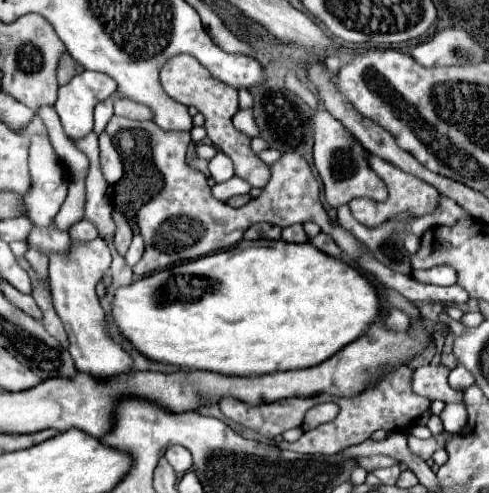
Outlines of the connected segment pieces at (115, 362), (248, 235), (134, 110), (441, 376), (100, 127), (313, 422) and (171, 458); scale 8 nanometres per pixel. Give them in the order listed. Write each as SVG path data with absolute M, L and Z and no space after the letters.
M95 239L87 245L71 245L69 255L51 255L49 259L49 283L57 315L61 317L69 333L69 353L77 371L91 375L93 379L107 381L133 369L131 355L117 343L105 319L105 311L95 295L95 285L101 281L111 265L111 251L103 239Z
M257 223L245 231L245 239L281 239L281 229L271 223Z
M125 98L115 101L115 115L139 119L139 121L151 121L151 119L153 119L149 107L143 107L143 105L133 103L133 101L129 101L129 99Z
M423 365L413 373L413 391L427 397L427 399L441 399L449 401L463 401L463 393L455 391L447 383L449 367L445 365Z
M113 95L109 97L107 101L101 101L94 110L94 131L101 133L104 131L109 119L111 119L111 111L113 111L113 101L117 99L119 95Z
M323 403L323 405L315 405L313 409L307 411L303 423L301 425L304 431L308 431L321 425L321 423L327 423L331 419L335 419L339 407L335 403Z
M175 445L175 447L169 447L165 451L165 459L171 463L171 467L175 469L175 473L183 475L187 473L191 467L193 467L193 459L191 459L191 453L181 447L181 445Z

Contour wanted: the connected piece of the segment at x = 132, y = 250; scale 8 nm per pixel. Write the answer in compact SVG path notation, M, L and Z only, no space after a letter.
M135 235L135 237L133 237L133 243L131 243L131 247L129 247L127 255L125 255L125 261L127 261L127 263L133 267L133 265L135 265L135 263L141 259L143 251L145 251L143 237L141 237L141 235Z

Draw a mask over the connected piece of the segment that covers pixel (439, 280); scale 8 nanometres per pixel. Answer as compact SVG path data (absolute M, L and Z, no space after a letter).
M441 265L429 271L413 271L411 273L415 279L423 283L435 283L435 285L453 285L457 283L457 271L449 265Z

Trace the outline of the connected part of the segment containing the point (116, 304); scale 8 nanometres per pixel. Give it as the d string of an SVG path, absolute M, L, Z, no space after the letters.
M241 241L237 247L219 251L213 255L205 255L195 261L187 261L181 265L171 265L163 271L157 271L149 277L143 277L127 287L119 287L115 293L113 301L113 319L115 325L121 329L121 333L149 359L159 361L159 363L171 363L171 365L181 365L181 367L191 367L191 369L205 369L205 371L215 371L223 375L265 375L271 371L289 371L289 369L299 369L299 367L313 367L315 363L323 363L323 359L329 359L339 351L341 347L347 347L347 343L353 343L375 323L381 315L379 309L379 295L377 289L371 285L369 279L365 279L355 267L345 263L343 259L327 257L327 253L319 251L311 243L285 243L285 241Z

